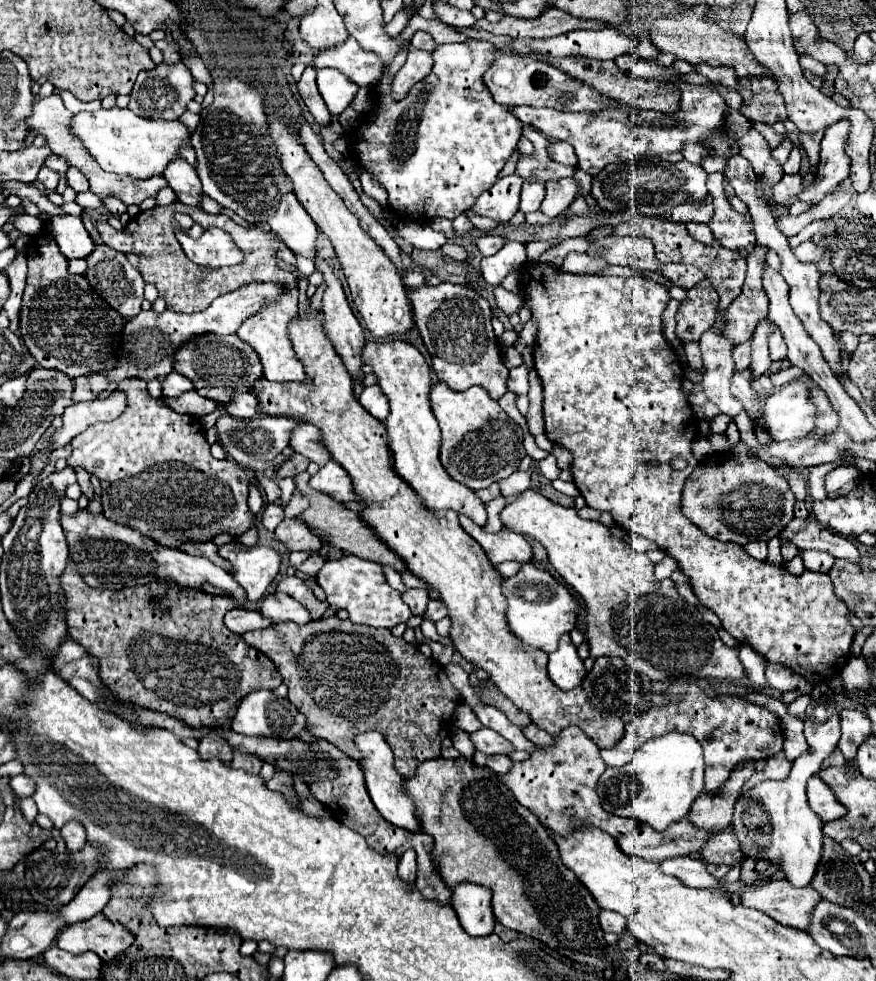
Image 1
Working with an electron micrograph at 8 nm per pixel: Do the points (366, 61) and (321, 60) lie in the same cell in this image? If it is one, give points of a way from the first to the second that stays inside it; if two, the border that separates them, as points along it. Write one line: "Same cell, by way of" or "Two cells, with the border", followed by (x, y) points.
Same cell, by way of (344, 53)

